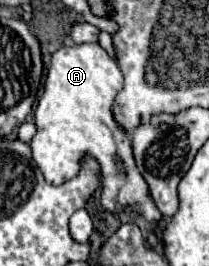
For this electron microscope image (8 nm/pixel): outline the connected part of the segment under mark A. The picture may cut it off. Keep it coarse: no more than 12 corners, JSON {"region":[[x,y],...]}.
{"region":[[98,43],[52,55],[32,157],[50,185],[100,165],[104,211],[162,213],[112,115]]}

